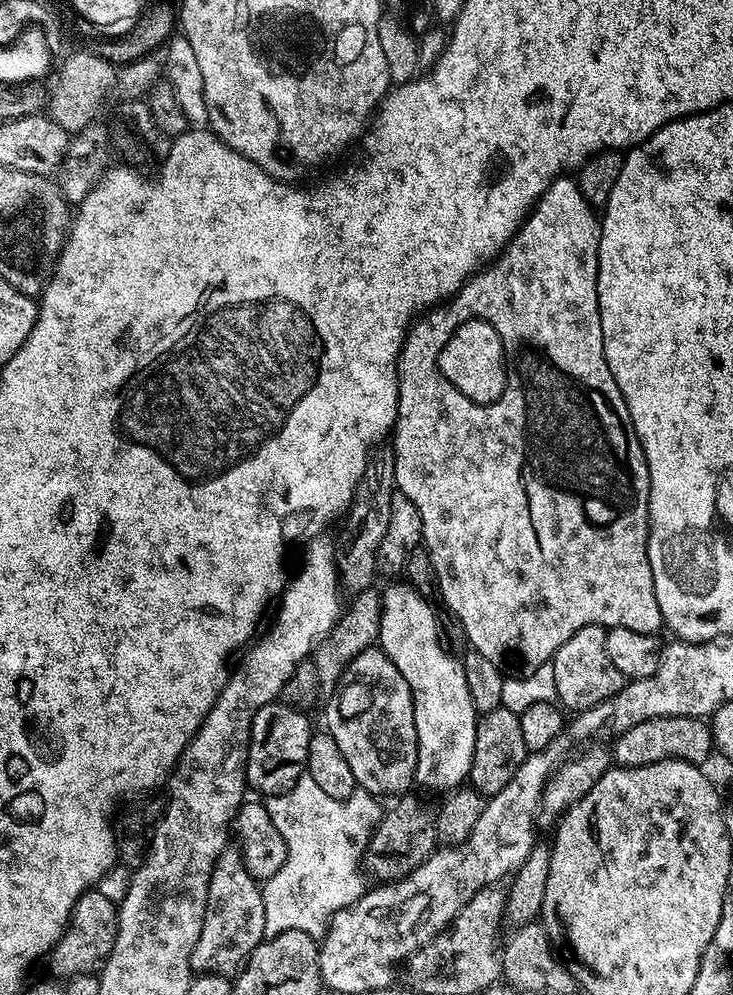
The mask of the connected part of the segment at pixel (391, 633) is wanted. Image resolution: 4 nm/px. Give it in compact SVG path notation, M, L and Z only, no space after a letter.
M407 582L389 584L392 585L382 592L384 613L380 623L378 647L381 652L388 655L390 662L394 662L394 666L398 666L402 678L406 678L412 691L416 727L415 783L444 794L461 787L468 780L468 771L474 758L474 734L478 713L474 702L470 702L470 689L466 686L463 663L451 651L446 650L442 643L442 628L438 623L438 616L436 620L435 610L428 605L431 603L425 597L418 595Z

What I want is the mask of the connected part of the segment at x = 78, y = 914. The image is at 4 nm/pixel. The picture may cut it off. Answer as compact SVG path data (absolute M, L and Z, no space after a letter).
M89 890L80 895L74 902L72 912L68 916L68 924L63 934L46 957L48 968L56 976L67 978L96 972L110 954L116 937L116 913L118 904L104 892Z

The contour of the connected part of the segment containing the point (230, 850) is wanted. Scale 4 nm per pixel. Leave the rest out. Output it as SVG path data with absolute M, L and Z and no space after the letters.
M229 846L218 854L206 894L206 914L202 934L192 951L192 970L196 974L231 977L239 973L248 956L265 939L266 910L261 885L246 870L239 847Z

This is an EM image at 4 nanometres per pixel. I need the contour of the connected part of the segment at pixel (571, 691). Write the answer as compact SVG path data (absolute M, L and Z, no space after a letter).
M600 624L582 626L578 634L574 634L551 658L554 668L554 683L557 686L556 700L569 713L579 714L614 698L618 690L622 690L626 678L610 662L610 654L606 654L606 629Z

